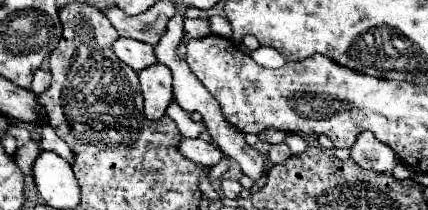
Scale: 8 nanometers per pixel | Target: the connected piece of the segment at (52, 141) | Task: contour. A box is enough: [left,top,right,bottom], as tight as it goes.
[40,122,74,164]

